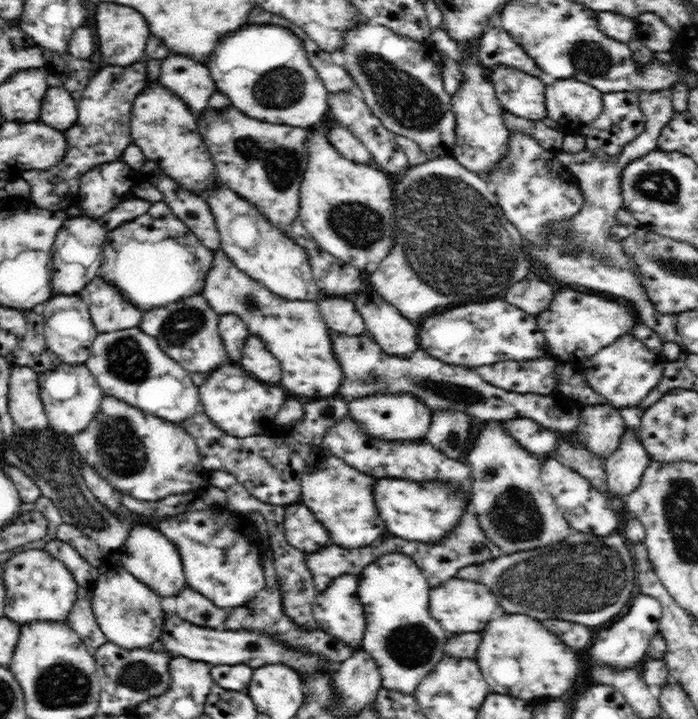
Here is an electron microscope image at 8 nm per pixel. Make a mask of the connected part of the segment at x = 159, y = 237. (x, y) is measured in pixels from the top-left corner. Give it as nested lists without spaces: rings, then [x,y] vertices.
[[[162,200],[151,203],[146,214],[107,232],[98,275],[112,283],[128,302],[145,312],[200,294],[208,270],[214,266],[215,254],[212,252]]]

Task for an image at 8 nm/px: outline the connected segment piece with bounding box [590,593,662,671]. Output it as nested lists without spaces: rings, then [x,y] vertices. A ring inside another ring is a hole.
[[[635,593],[630,600],[628,608],[610,626],[608,630],[602,630],[592,648],[590,648],[590,660],[597,661],[598,664],[611,665],[614,671],[634,668],[640,665],[647,658],[648,644],[652,638],[659,634],[659,621],[662,616],[662,606],[658,600],[641,593]]]

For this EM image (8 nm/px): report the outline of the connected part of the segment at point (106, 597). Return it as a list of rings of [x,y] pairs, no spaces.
[[[120,560],[114,564],[103,562],[97,570],[99,576],[93,591],[92,612],[106,639],[128,650],[149,648],[149,644],[164,634],[166,612],[162,608],[163,596],[137,580]]]

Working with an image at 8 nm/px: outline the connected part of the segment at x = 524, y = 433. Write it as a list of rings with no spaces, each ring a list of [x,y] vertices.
[[[528,418],[508,422],[508,433],[532,454],[550,456],[560,441],[558,433]]]

